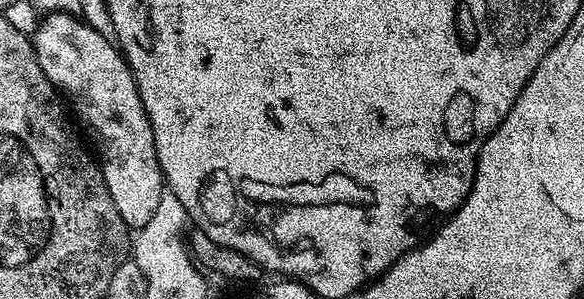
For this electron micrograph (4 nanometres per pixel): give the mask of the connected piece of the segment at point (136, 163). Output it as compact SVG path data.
M72 17L44 19L36 37L34 33L34 48L46 79L62 94L70 109L72 104L77 119L92 136L92 141L96 144L100 174L103 175L106 187L110 191L110 199L114 199L114 207L118 207L118 215L122 215L129 230L144 229L150 219L154 219L166 186L154 147L154 131L150 127L150 119L144 110L132 69L125 61L123 53L118 51L109 38L98 35L96 29L85 25L83 20Z

